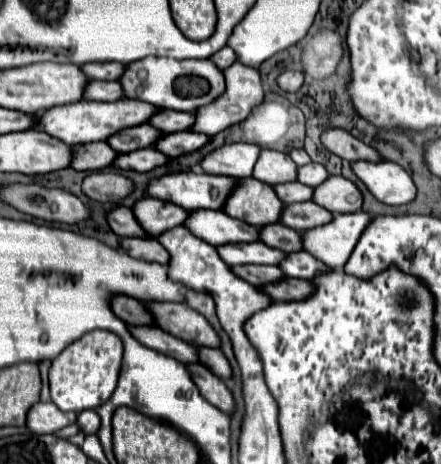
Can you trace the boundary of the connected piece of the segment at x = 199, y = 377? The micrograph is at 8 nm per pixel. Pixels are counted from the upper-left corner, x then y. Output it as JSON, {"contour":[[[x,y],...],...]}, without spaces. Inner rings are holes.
{"contour":[[[190,364],[188,366],[198,390],[202,392],[202,396],[216,406],[218,410],[222,410],[224,414],[232,414],[236,410],[236,402],[232,398],[232,392],[226,388],[226,384],[214,376],[206,366],[202,364]]]}

